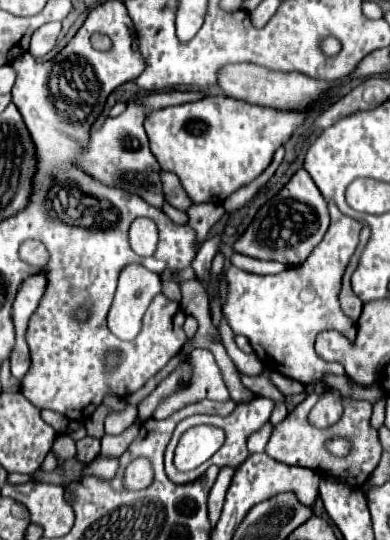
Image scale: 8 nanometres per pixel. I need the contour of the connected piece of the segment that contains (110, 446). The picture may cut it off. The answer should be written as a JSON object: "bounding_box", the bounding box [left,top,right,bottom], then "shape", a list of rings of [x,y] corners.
{"bounding_box":[99,425,139,457],"shape":[[[131,425],[119,435],[105,435],[101,439],[99,457],[121,457],[127,451],[127,447],[131,445],[131,441],[137,437],[137,431],[139,431],[139,427]]]}

